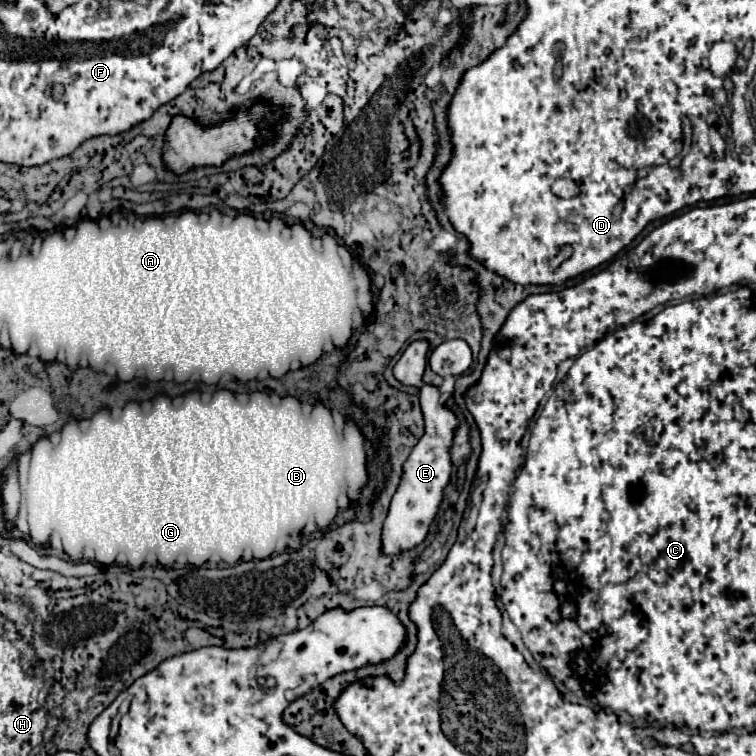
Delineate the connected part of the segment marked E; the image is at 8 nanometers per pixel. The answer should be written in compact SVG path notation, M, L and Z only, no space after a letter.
M428 384L420 386L420 404L426 420L426 434L420 438L420 442L410 452L410 458L402 466L402 478L392 498L392 512L388 512L388 518L384 522L384 532L382 532L384 554L410 550L426 538L430 522L434 520L438 506L442 502L442 492L450 482L450 470L452 470L450 444L458 420L454 418L452 410L438 404L438 398L440 398L440 390L436 386L428 386Z

